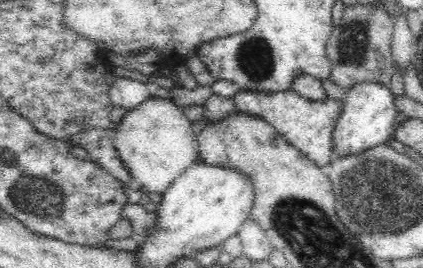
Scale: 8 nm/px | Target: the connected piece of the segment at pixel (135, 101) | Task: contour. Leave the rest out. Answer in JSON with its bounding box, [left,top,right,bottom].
[109,76,152,110]

